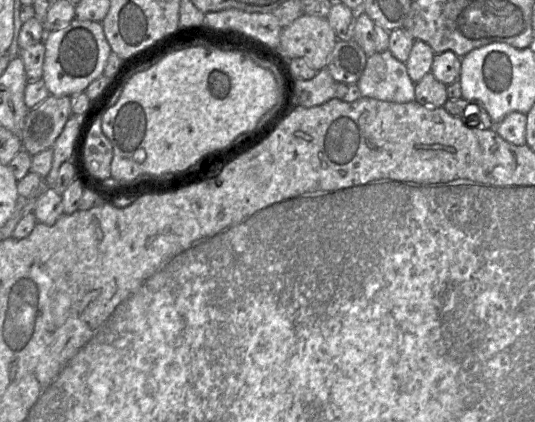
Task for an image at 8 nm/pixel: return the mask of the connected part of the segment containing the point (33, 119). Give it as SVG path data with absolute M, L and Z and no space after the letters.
M50 94L28 111L20 133L22 149L34 156L52 148L71 115L70 96Z

